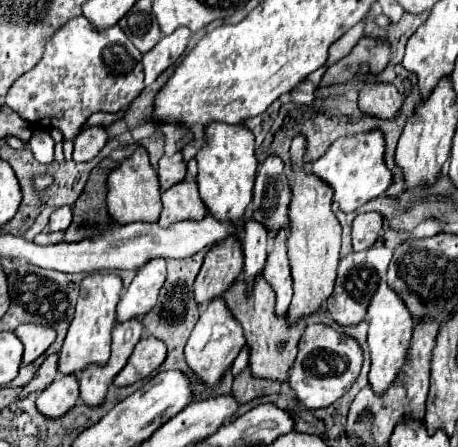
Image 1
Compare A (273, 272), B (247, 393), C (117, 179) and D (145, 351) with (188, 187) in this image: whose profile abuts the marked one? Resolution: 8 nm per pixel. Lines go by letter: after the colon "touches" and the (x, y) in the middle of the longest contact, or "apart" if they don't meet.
A: apart
B: apart
C: touches (161, 206)
D: apart

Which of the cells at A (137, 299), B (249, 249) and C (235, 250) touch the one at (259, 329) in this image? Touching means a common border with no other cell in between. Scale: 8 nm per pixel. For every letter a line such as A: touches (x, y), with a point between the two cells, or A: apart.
A: apart
B: touches (247, 284)
C: touches (230, 285)

